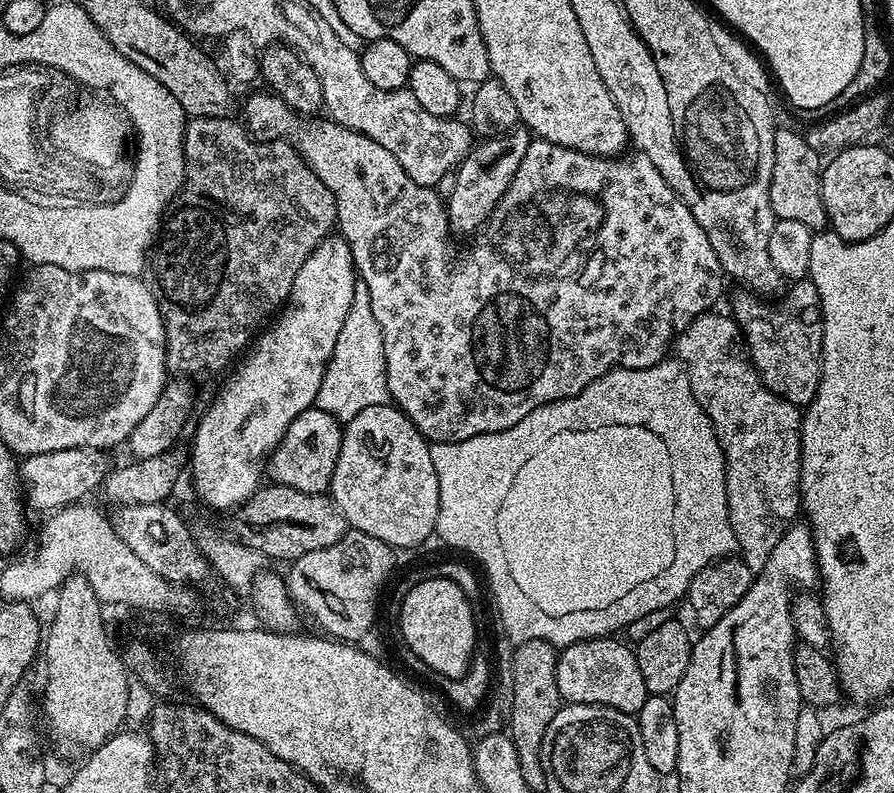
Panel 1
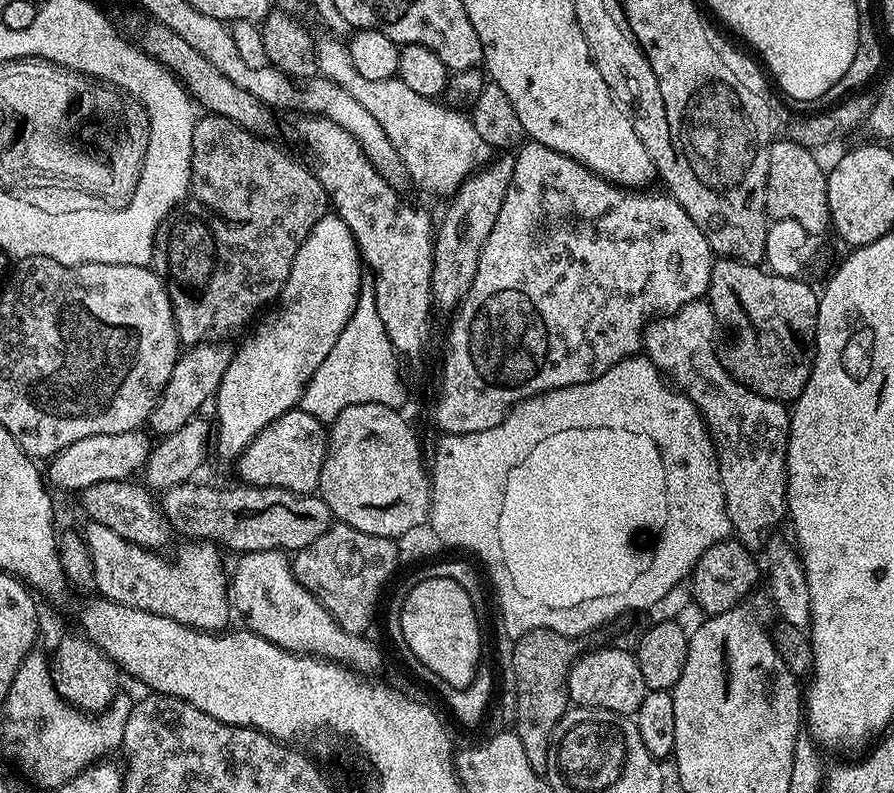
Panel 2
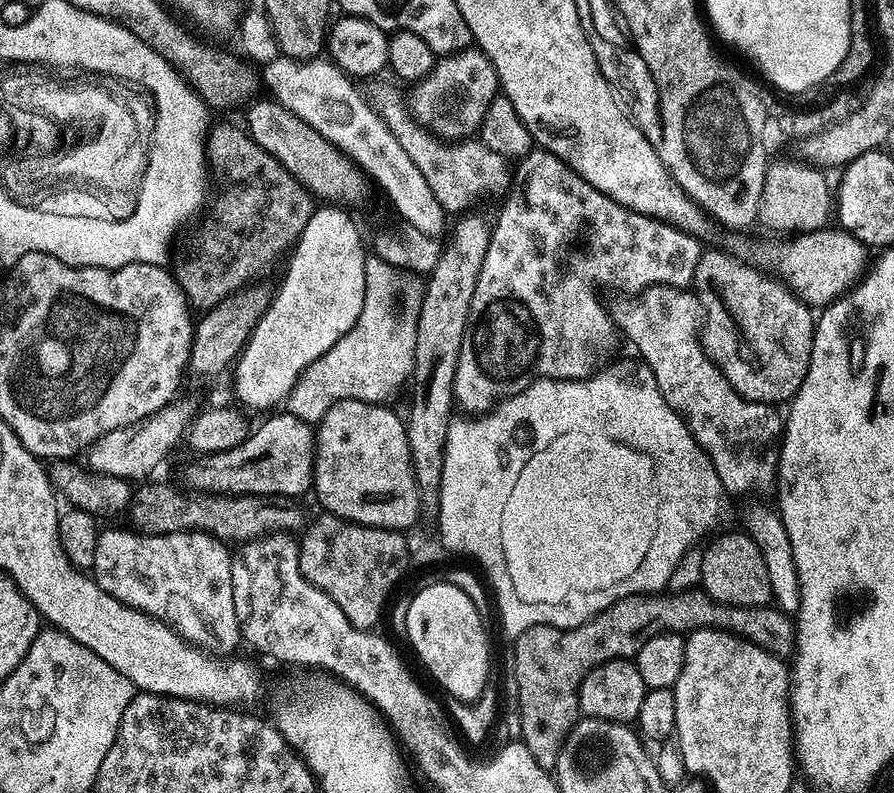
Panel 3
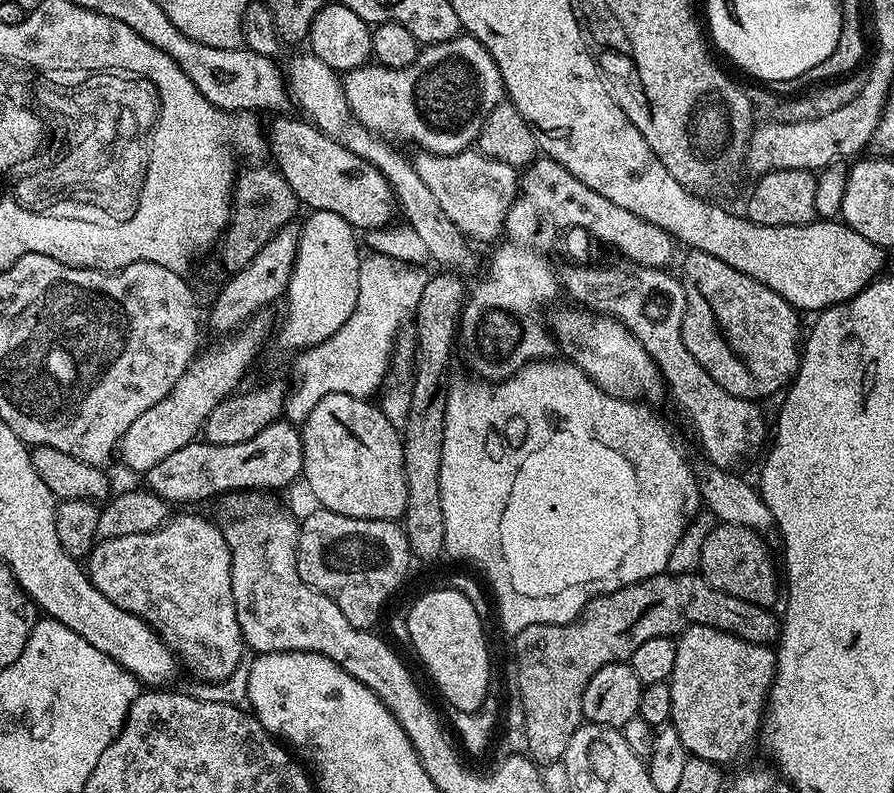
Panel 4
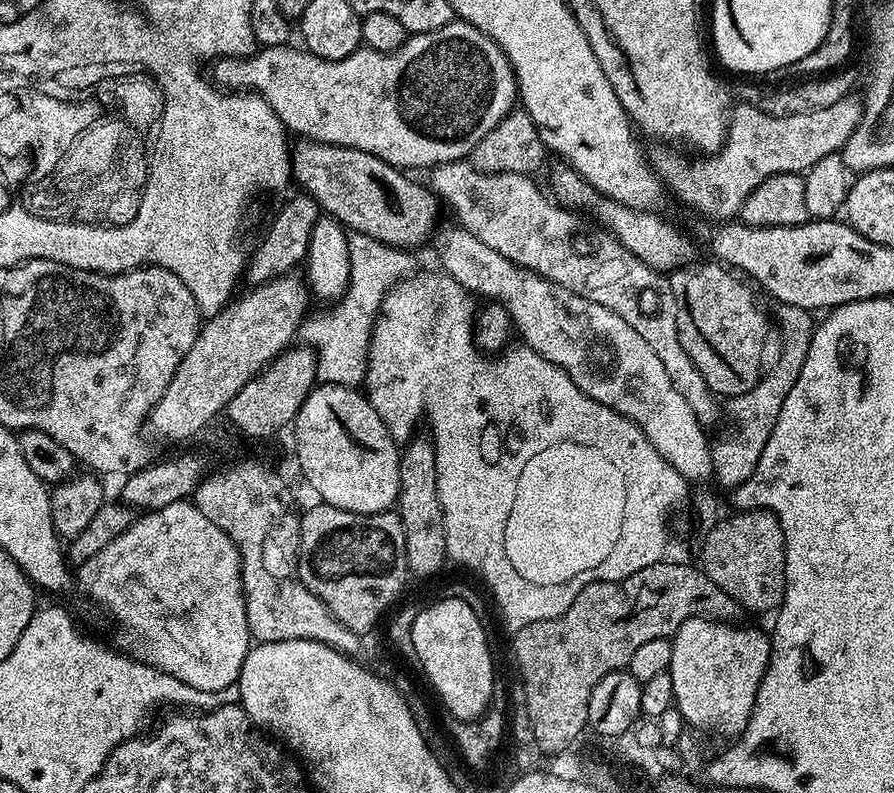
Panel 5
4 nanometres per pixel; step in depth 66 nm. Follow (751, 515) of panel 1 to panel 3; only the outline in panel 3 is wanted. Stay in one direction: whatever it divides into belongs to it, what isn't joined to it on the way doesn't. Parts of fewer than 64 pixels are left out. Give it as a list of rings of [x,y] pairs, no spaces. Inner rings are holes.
[[[656,284],[624,299],[628,300],[611,309],[617,329],[628,335],[630,343],[636,344],[639,359],[654,374],[662,398],[687,420],[696,445],[711,458],[721,485],[725,489],[748,488],[752,479],[760,484],[767,480],[769,483],[774,476],[785,417],[781,413],[779,416],[773,405],[739,396],[704,352],[698,339],[700,297],[692,290]]]

